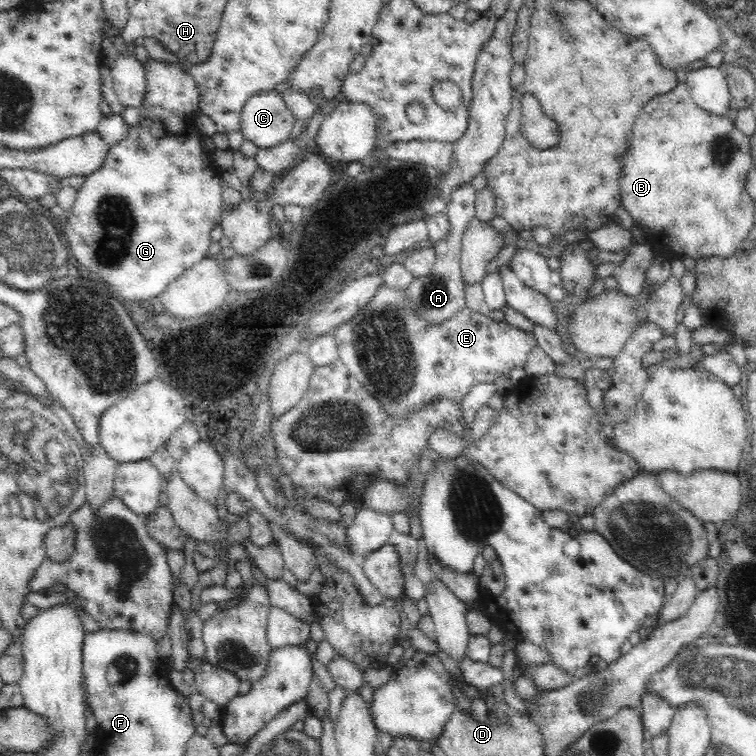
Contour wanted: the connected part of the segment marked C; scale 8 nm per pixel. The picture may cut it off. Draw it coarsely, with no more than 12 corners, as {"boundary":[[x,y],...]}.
{"boundary":[[275,89],[243,104],[239,130],[259,148],[296,121]]}

